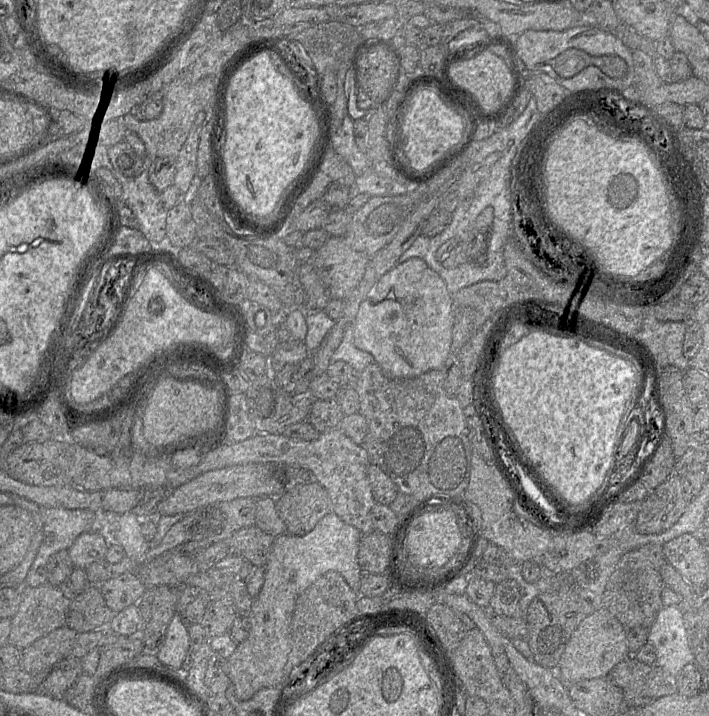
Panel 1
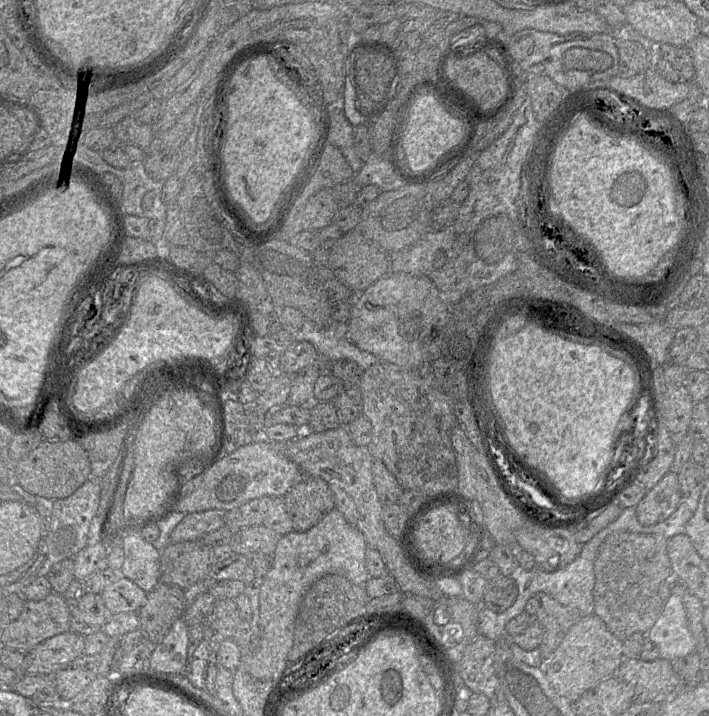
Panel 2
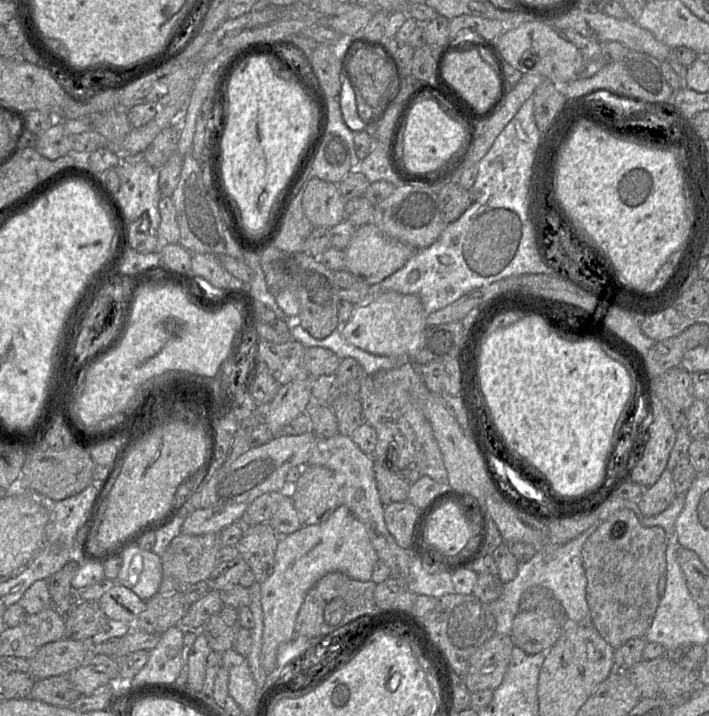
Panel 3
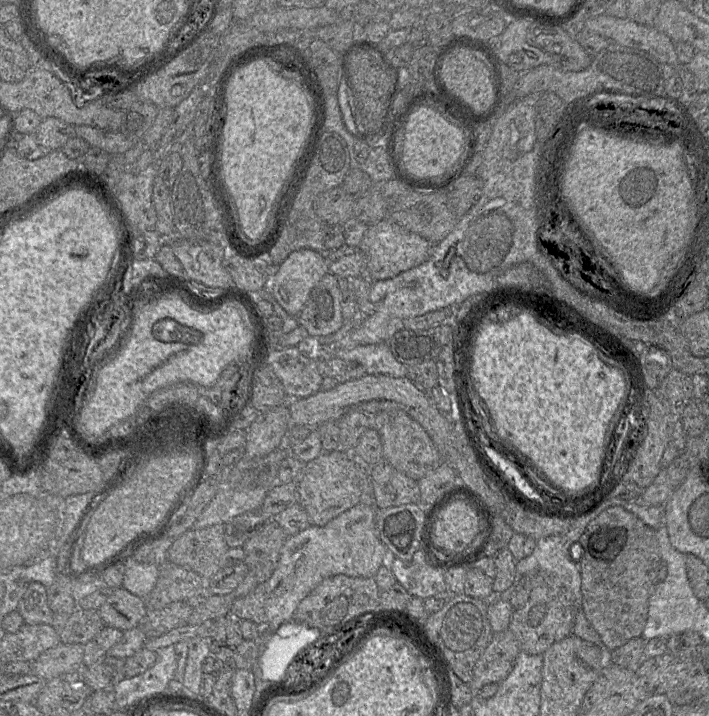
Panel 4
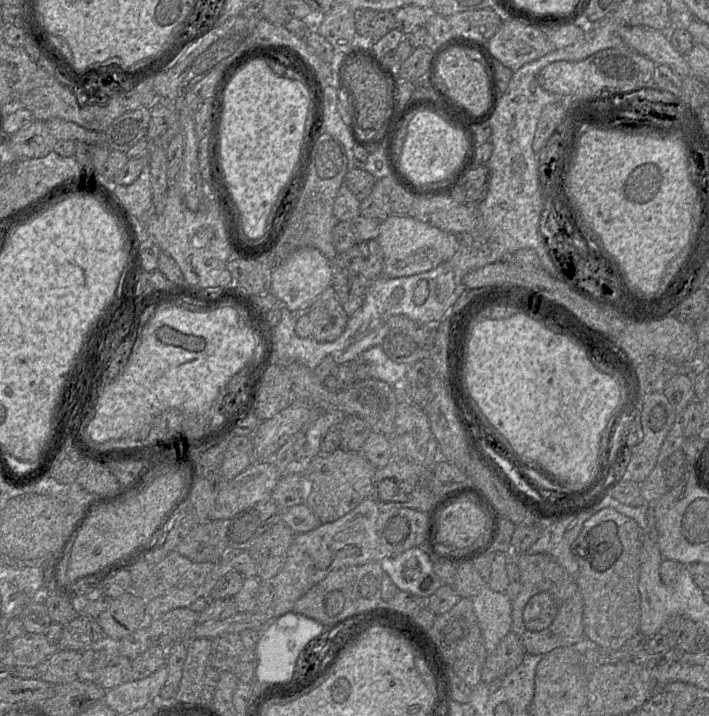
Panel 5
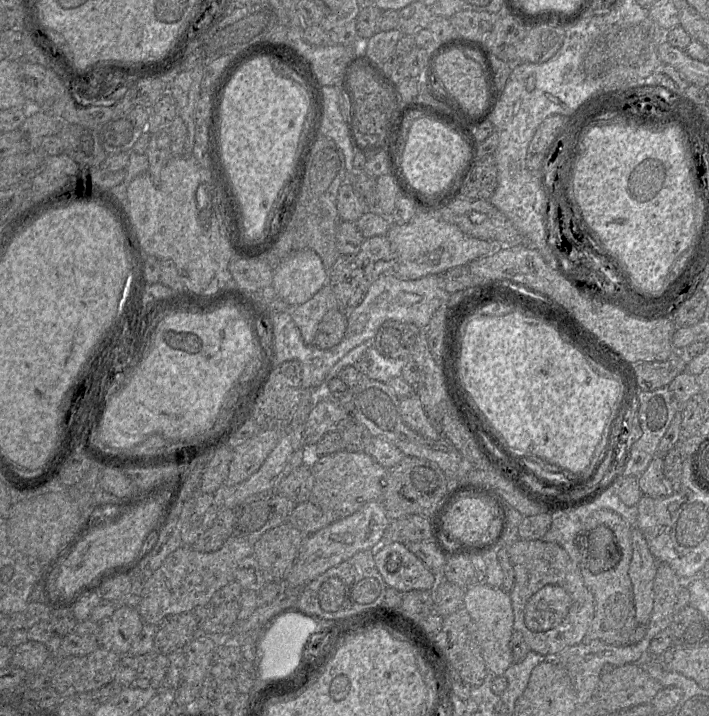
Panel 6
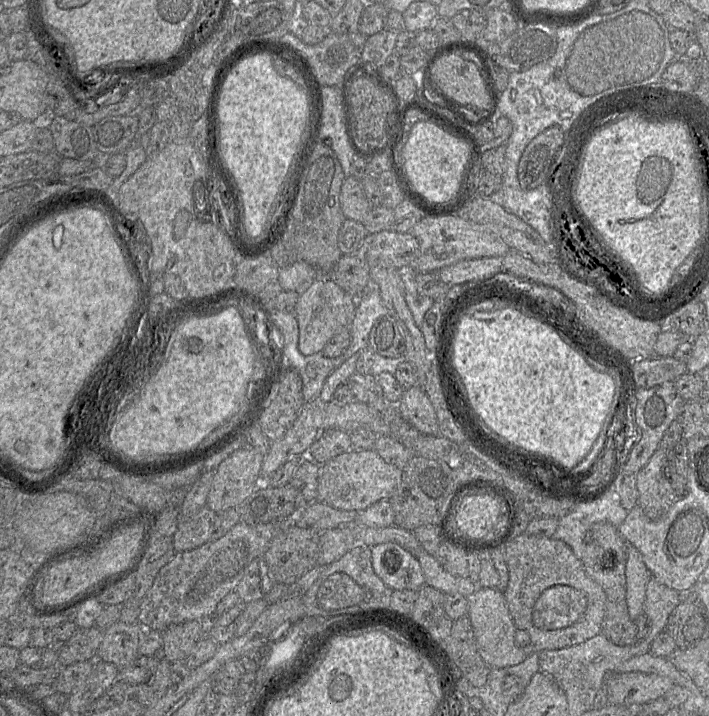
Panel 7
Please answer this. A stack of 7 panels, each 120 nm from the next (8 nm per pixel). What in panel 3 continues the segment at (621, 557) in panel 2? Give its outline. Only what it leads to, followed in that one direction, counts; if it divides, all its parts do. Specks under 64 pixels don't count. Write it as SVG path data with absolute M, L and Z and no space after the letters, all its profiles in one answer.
M627 508L613 512L600 523L582 547L582 564L587 578L586 600L590 623L614 649L629 639L643 637L653 621L660 601L658 582L666 573L666 547L668 535L662 527L644 526L635 513Z

